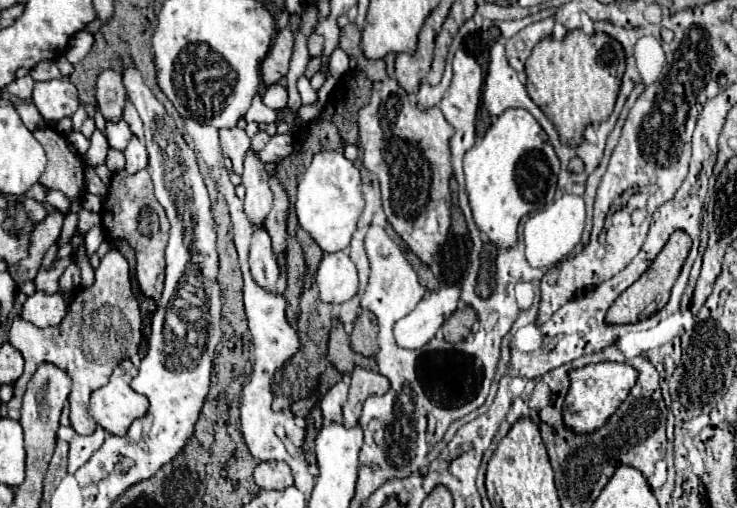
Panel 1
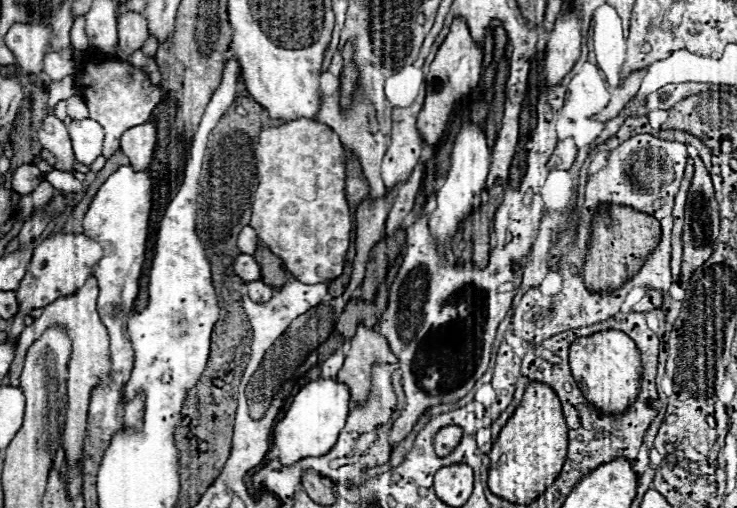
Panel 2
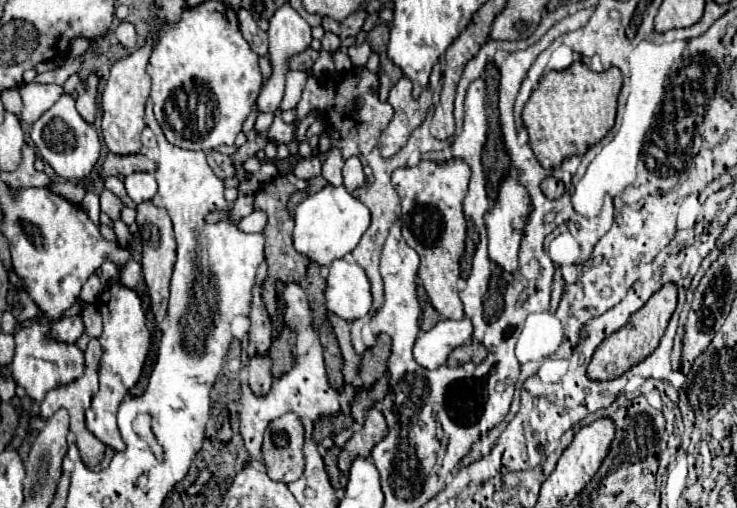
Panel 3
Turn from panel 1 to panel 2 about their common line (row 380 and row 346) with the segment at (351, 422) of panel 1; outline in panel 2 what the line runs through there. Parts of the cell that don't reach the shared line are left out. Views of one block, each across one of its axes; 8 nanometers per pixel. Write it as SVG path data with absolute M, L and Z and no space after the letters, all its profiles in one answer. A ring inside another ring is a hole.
M360 324L352 338L352 348L344 360L344 366L338 372L338 382L350 388L352 402L360 404L368 398L370 368L376 362L394 364L396 356L392 356L388 342L376 328L366 328Z

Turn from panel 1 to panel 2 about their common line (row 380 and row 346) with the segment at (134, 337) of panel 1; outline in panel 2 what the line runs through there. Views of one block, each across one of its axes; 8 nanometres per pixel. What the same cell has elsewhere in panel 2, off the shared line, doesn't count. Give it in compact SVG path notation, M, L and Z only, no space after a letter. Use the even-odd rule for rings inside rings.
M91 276L85 285L70 296L62 296L56 302L48 304L42 312L42 316L34 318L30 326L24 328L16 342L16 352L14 360L10 364L10 384L18 386L20 382L20 372L24 366L24 356L30 344L48 328L54 324L64 326L68 336L72 338L72 353L68 360L68 404L66 404L66 422L64 422L64 450L66 450L66 460L68 466L74 462L82 460L82 440L86 436L86 418L88 418L88 402L90 402L90 392L92 388L110 372L110 351L109 335L106 327L101 322L97 313L98 282L94 276Z

